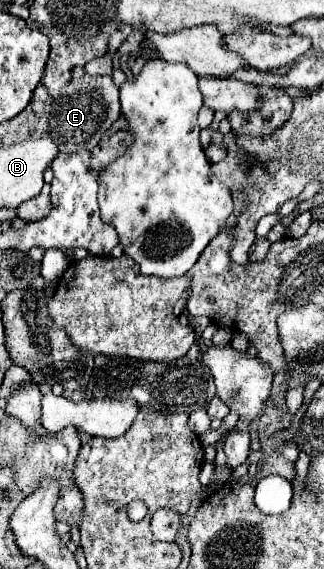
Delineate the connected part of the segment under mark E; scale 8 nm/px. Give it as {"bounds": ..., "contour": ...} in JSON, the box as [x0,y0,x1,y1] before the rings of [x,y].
{"bounds":[48,73,120,153],"contour":[[[86,73],[80,79],[72,79],[62,89],[62,95],[52,101],[48,133],[56,141],[58,151],[78,153],[98,145],[102,135],[118,121],[120,115],[118,85],[114,85],[112,77],[92,77]]]}

